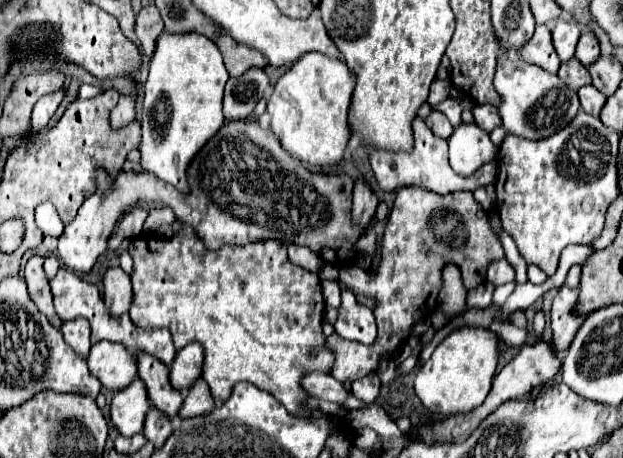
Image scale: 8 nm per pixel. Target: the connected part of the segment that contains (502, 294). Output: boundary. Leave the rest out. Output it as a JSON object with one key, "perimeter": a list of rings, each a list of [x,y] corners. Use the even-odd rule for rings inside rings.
{"perimeter":[[[512,281],[502,286],[496,287],[493,294],[492,302],[494,304],[502,306],[504,302],[507,300],[508,296],[514,291],[515,286],[516,286],[516,281]]]}

